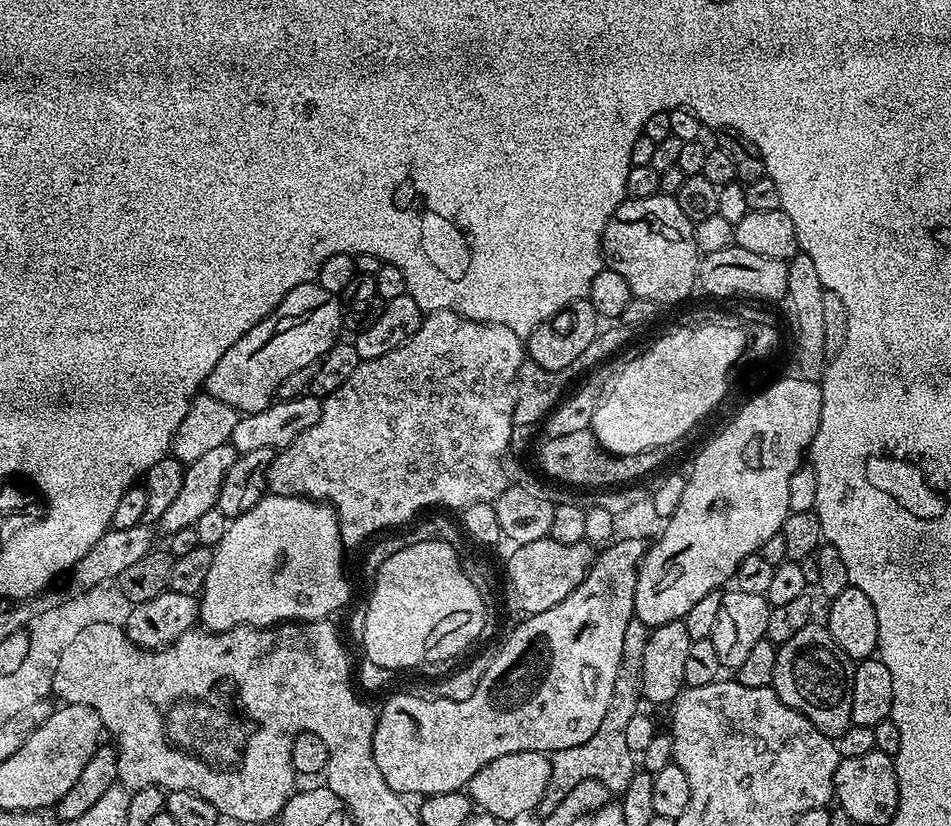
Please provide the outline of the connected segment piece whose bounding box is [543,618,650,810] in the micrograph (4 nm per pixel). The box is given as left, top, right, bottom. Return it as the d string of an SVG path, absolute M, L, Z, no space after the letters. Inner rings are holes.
M632 619L626 626L626 635L622 638L622 658L618 666L618 678L614 678L614 694L610 706L606 710L606 718L602 718L602 726L594 734L594 738L586 738L582 746L570 746L570 750L558 750L551 753L552 773L548 783L548 793L544 795L543 807L551 810L578 786L578 782L600 780L608 787L609 793L619 794L630 786L630 778L638 770L637 757L626 746L626 726L630 718L641 711L642 693L640 675L642 674L642 654L646 650L646 638L650 629L642 621Z

